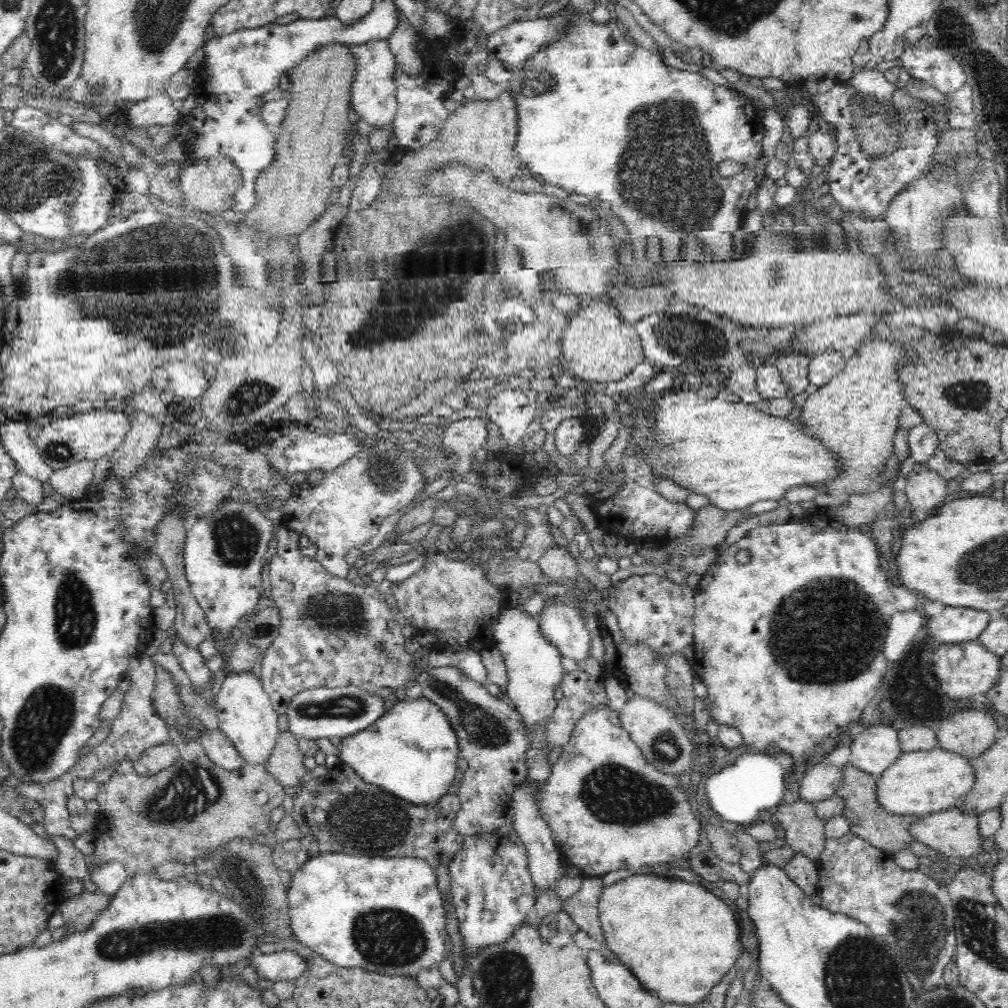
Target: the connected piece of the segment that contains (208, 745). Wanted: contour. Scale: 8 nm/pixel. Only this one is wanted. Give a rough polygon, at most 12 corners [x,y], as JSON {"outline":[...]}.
{"outline":[[220,729],[200,741],[216,766],[234,770],[244,765]]}

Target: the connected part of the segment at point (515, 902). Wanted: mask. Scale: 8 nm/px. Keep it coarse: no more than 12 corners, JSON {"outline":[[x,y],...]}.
{"outline":[[464,836],[448,866],[466,959],[537,900],[522,843]]}

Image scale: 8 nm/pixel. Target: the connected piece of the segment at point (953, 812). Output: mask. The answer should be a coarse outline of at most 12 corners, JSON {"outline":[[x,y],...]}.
{"outline":[[955,806],[909,826],[914,840],[966,861],[982,852],[978,817]]}

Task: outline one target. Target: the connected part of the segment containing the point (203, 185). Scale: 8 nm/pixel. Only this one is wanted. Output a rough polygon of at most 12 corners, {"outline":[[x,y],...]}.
{"outline":[[222,156],[181,168],[186,208],[230,215],[241,172]]}

